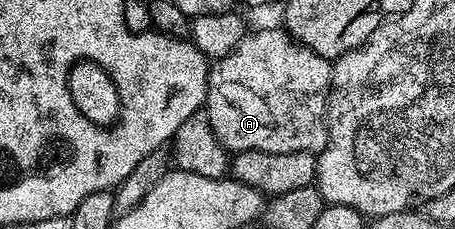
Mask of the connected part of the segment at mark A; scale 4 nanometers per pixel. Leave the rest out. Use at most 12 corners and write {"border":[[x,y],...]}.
{"border":[[286,28],[248,32],[207,74],[235,153],[320,154],[328,58]]}

